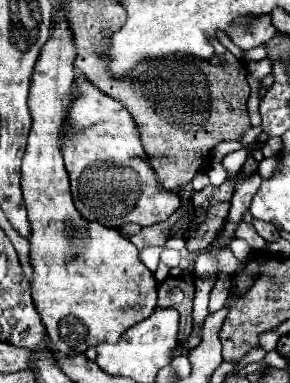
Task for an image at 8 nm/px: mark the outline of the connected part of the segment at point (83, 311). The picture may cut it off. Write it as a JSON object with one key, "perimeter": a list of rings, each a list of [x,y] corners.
{"perimeter":[[[59,18],[53,26],[51,38],[41,48],[39,62],[35,64],[33,78],[31,78],[31,90],[29,90],[29,112],[33,116],[33,126],[29,132],[27,150],[21,164],[21,188],[23,188],[23,200],[29,214],[31,224],[31,266],[35,270],[33,274],[33,302],[37,306],[37,312],[47,328],[47,334],[51,338],[51,346],[61,354],[75,354],[85,352],[89,346],[97,346],[101,342],[117,342],[119,336],[135,326],[137,322],[151,316],[155,302],[157,302],[157,282],[153,272],[139,260],[139,250],[115,228],[107,228],[99,222],[87,222],[75,208],[73,196],[69,192],[69,176],[63,166],[61,156],[61,124],[63,124],[63,98],[67,96],[75,72],[73,72],[73,60],[75,60],[75,46],[71,32],[67,28],[67,22]]]}

